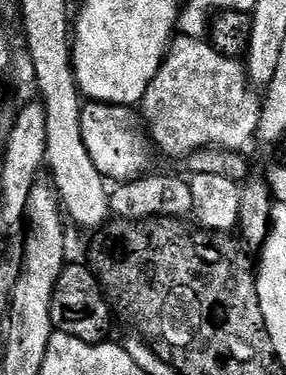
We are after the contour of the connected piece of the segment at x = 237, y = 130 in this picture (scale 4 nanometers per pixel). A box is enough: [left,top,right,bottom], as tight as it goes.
[140,35,263,158]

